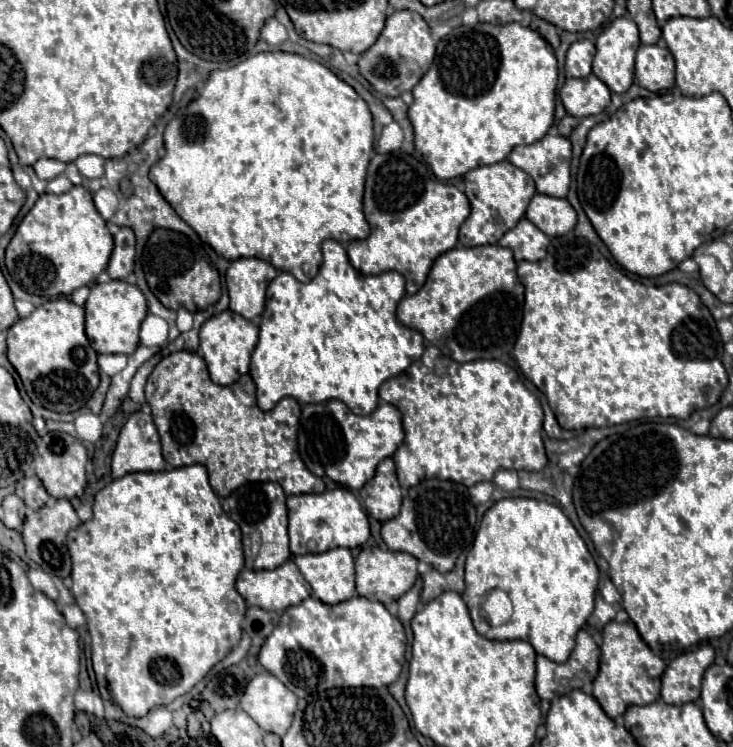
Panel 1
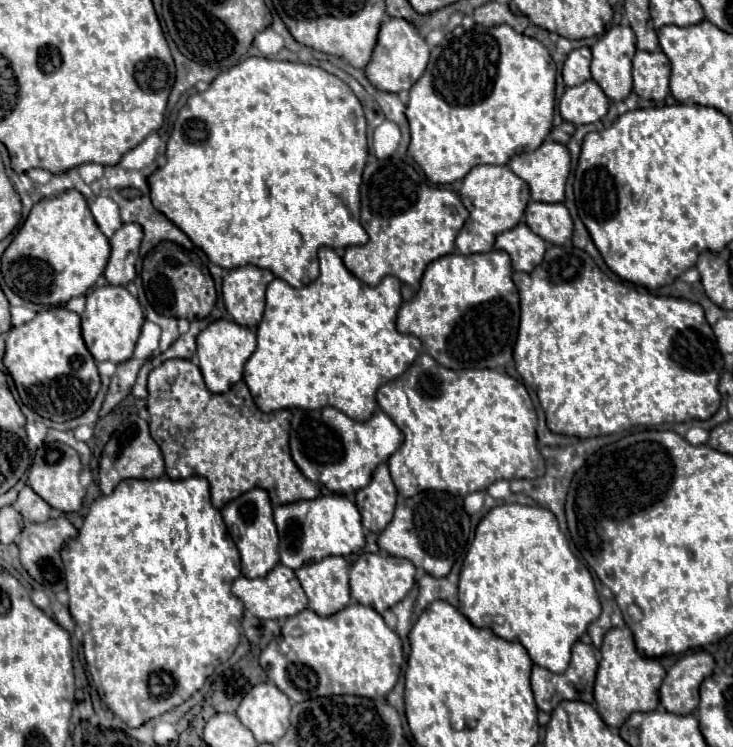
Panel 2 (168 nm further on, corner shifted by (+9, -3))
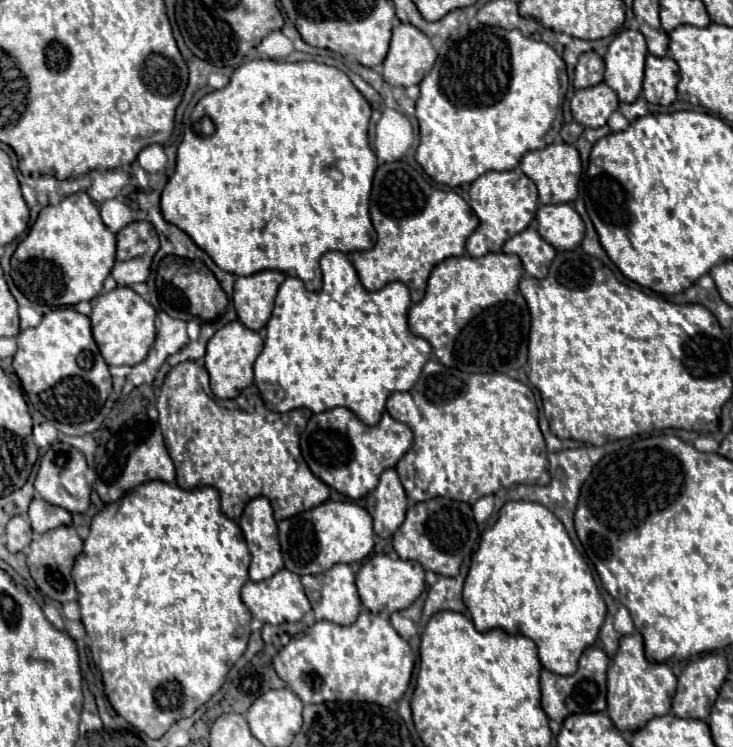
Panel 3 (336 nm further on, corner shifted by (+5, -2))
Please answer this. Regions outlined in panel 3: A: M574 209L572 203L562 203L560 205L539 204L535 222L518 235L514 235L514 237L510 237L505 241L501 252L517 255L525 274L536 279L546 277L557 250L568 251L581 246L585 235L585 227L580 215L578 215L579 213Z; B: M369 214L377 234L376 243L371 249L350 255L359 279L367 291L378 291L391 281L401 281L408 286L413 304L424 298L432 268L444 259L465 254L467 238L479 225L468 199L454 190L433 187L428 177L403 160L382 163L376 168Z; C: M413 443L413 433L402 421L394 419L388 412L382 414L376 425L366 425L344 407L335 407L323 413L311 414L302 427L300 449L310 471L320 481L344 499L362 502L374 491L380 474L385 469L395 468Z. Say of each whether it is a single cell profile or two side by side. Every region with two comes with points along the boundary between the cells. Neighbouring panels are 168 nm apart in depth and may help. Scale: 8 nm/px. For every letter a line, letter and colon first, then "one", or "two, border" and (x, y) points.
A: two, border (534, 222), (537, 232), (556, 250)
B: one
C: one

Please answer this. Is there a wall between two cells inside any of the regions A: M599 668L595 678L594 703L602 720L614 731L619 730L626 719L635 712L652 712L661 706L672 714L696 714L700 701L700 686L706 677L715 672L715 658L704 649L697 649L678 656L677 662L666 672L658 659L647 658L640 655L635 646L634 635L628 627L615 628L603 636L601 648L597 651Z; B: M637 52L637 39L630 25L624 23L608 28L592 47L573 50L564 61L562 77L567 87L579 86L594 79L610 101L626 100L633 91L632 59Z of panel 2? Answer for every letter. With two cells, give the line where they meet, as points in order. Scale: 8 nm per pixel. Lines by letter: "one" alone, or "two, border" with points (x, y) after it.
A: two, border (667, 672), (658, 689), (660, 705)
B: two, border (591, 47), (589, 70), (592, 78)

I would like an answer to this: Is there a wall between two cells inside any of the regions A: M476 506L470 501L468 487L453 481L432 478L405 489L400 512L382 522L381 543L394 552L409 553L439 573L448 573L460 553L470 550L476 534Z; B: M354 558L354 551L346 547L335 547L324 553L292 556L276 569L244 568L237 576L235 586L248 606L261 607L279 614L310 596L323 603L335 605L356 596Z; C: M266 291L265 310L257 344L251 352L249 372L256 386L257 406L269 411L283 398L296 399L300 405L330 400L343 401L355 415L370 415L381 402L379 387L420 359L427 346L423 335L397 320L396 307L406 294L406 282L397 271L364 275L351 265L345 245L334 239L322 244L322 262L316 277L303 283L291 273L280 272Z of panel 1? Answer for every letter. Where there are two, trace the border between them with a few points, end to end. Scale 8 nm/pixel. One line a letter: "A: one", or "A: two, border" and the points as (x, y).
A: one
B: two, border (290, 559), (306, 580), (312, 595)
C: one

